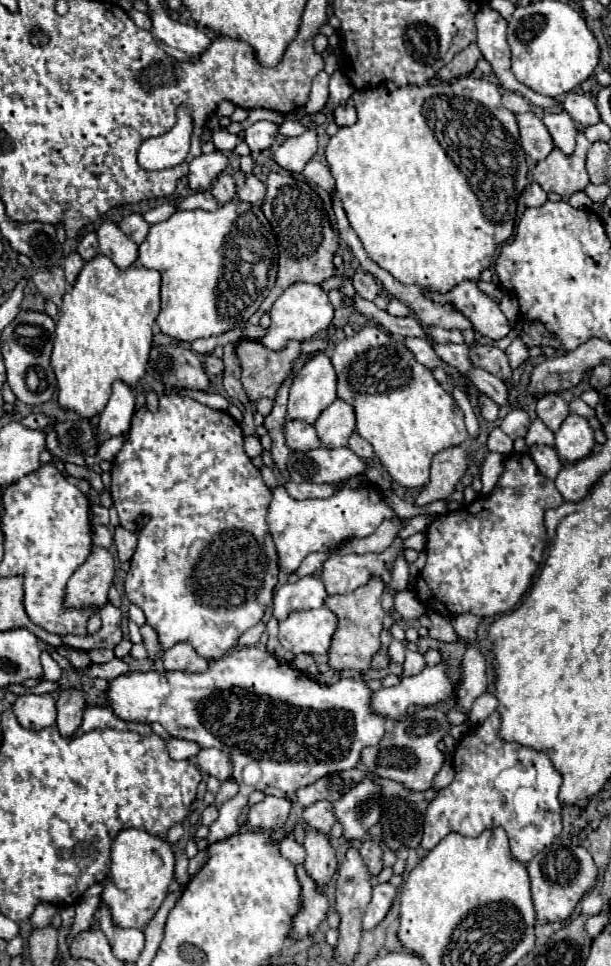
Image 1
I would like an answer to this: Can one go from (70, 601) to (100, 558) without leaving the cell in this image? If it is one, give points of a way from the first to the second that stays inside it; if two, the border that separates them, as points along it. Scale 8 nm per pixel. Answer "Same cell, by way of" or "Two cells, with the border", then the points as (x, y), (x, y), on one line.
Same cell, by way of (75, 583)

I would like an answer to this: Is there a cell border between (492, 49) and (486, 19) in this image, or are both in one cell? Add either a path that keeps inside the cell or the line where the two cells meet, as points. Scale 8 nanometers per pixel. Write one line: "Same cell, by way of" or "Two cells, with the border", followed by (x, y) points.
Same cell, by way of (487, 37)

